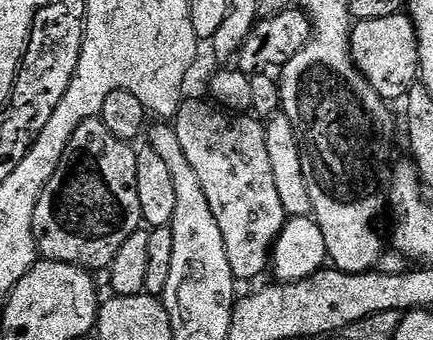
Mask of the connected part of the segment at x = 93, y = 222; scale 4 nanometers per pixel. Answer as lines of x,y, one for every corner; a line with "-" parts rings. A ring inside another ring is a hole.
100,118
82,121
70,137
58,169
46,181
36,201
32,217
32,232
36,238
36,250
49,263
69,263
75,267
107,269
112,258
128,240
128,236
141,230
142,216
138,201
137,148
131,142
114,137

